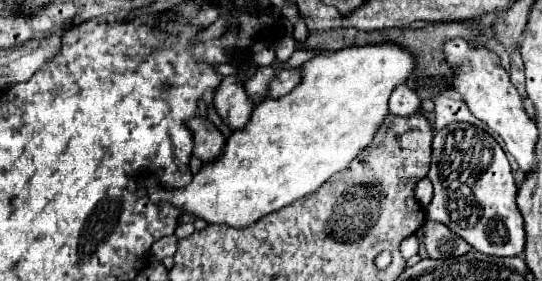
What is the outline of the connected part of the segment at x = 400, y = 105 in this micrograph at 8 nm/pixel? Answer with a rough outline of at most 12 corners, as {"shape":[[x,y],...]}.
{"shape":[[407,85],[391,95],[393,115],[421,111],[421,99]]}

